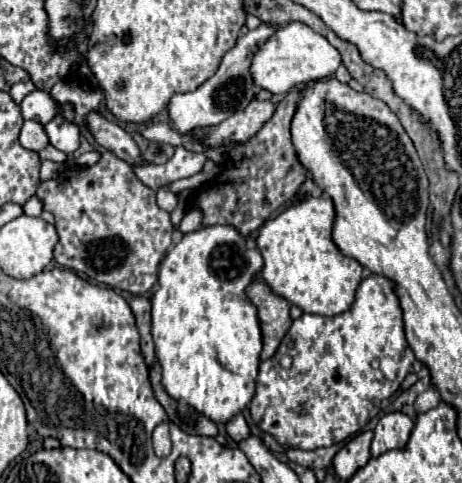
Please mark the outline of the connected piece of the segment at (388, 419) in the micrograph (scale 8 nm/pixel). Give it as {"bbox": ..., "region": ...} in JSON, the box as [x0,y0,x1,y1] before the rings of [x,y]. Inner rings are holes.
{"bbox":[372,411,414,457],"region":[[[396,411],[396,413],[384,415],[374,429],[372,457],[378,457],[392,449],[402,449],[408,443],[412,427],[414,427],[414,421],[404,413]]]}

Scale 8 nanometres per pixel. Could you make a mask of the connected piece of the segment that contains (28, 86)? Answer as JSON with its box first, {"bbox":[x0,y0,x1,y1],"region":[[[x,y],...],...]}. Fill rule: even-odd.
{"bbox":[10,81,36,103],"region":[[[28,81],[28,83],[16,83],[12,89],[10,89],[10,97],[16,101],[16,103],[20,103],[28,93],[32,93],[36,87],[34,87],[34,83],[32,81]]]}

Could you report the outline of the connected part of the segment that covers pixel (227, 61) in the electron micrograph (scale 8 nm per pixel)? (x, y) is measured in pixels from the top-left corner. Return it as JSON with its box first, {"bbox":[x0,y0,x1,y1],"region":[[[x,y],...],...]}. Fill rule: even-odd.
{"bbox":[168,23,276,133],"region":[[[262,23],[258,29],[248,31],[246,35],[238,37],[238,43],[224,55],[218,71],[204,81],[194,93],[176,93],[168,103],[168,119],[178,133],[192,133],[194,129],[212,127],[216,123],[222,123],[232,113],[244,109],[252,99],[256,99],[256,87],[250,77],[250,61],[252,55],[258,51],[258,47],[276,31],[274,25]]]}

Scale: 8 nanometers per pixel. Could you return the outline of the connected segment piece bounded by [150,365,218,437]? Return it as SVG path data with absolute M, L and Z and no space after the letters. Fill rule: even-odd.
M156 365L154 369L150 369L150 381L154 387L154 395L158 399L158 403L166 409L168 413L168 421L178 425L184 433L190 435L204 435L204 437L216 437L218 435L218 427L212 419L208 419L206 415L198 413L196 409L188 407L188 405L180 405L178 401L174 401L162 385L162 371Z

